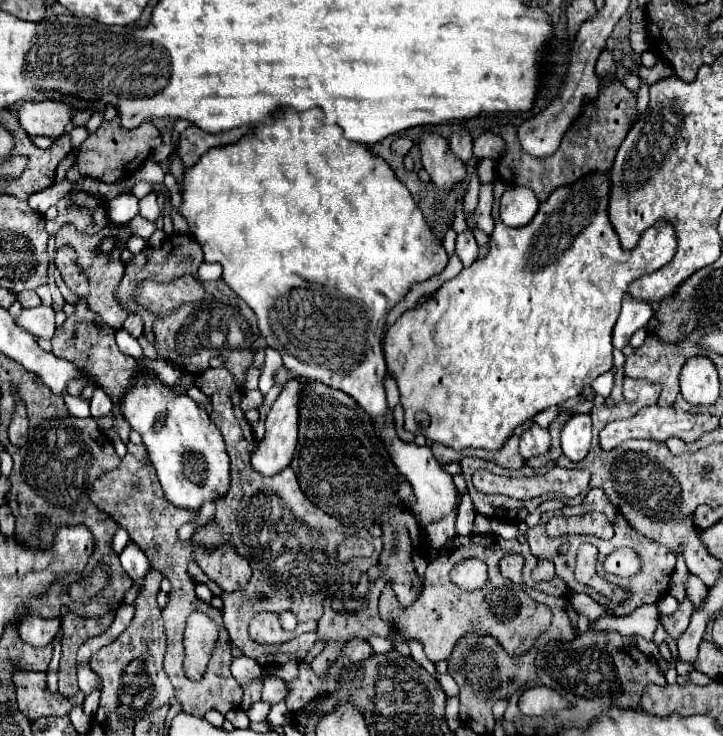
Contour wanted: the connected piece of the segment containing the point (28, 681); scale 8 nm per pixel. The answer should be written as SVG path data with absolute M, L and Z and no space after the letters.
M17 670L13 674L15 692L17 692L17 706L25 714L27 720L35 720L41 716L59 716L69 714L69 710L75 704L83 704L83 696L75 698L63 698L55 696L45 686L45 674L43 672L25 672Z

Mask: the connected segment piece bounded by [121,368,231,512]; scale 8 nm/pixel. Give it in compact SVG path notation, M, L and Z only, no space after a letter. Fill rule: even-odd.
M141 368L137 388L129 390L121 402L123 416L131 428L141 434L165 498L177 508L197 512L205 502L215 502L229 492L231 478L225 442L207 412L195 400L175 394L157 378L145 386L143 370L145 368Z

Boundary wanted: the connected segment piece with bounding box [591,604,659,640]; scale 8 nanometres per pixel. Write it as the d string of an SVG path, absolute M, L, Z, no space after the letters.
M647 604L639 610L635 610L629 616L611 616L611 614L603 614L599 616L595 622L591 622L593 630L601 630L601 632L619 632L623 634L639 634L645 640L653 640L653 634L657 630L659 624L659 612L655 604Z

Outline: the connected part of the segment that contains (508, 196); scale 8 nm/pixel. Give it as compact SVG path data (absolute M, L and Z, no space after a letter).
M509 188L501 198L501 220L507 226L527 226L539 210L539 200L527 188Z

